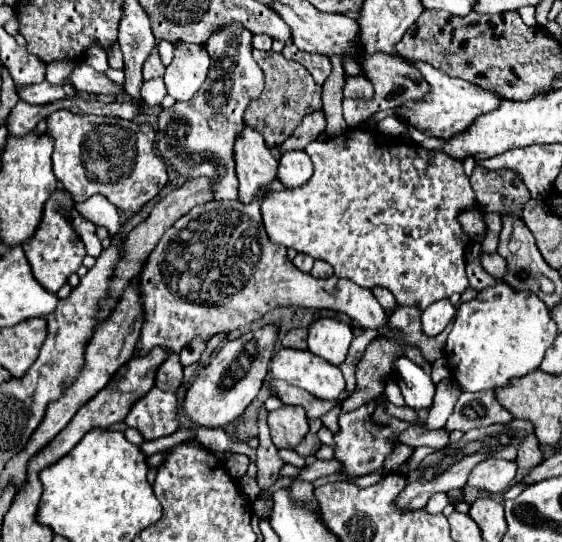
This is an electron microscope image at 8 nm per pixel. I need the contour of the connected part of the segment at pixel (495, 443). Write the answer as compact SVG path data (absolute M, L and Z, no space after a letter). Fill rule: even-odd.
M510 420L510 424L494 424L490 428L478 428L478 430L470 430L466 432L460 442L456 444L448 444L446 448L426 456L418 470L422 468L422 484L420 484L420 476L414 472L408 472L406 476L406 488L396 496L396 508L400 510L420 510L426 506L428 498L436 492L448 492L452 488L462 488L466 486L466 476L470 472L470 468L474 468L474 464L478 464L480 460L486 458L500 458L500 460L514 460L516 458L516 448L522 442L522 436L530 434L532 428L530 424L526 424L524 420Z

